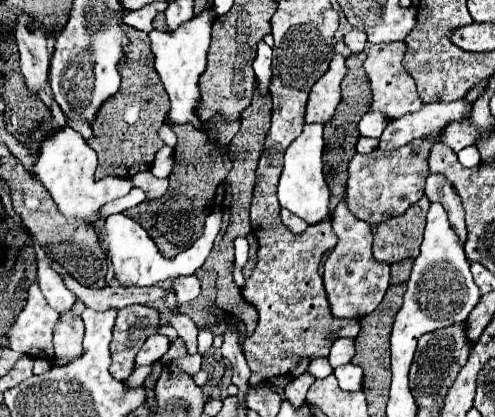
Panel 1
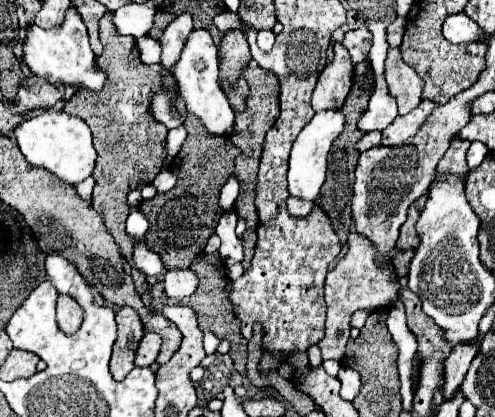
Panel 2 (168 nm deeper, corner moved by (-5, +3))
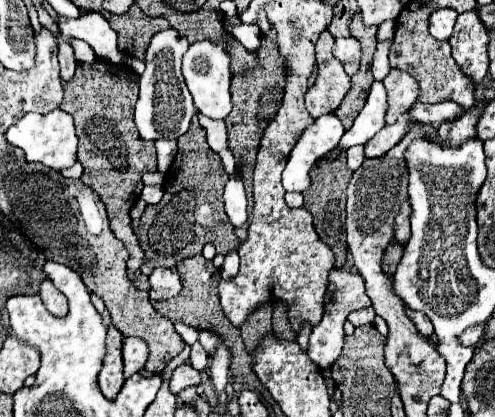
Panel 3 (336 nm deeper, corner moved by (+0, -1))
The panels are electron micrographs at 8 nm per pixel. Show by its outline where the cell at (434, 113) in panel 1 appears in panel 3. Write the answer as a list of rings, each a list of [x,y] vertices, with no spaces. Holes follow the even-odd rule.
[[[405,112],[395,124],[391,126],[385,126],[381,132],[377,132],[365,146],[365,156],[367,158],[379,158],[383,156],[387,150],[391,150],[409,130],[411,126],[411,118],[409,118],[409,112]]]

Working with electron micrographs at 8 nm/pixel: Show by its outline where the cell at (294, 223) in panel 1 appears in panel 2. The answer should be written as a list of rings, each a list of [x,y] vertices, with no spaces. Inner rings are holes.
[[[294,196],[288,198],[288,212],[292,216],[296,216],[296,218],[308,216],[308,212],[312,210],[312,206],[314,206],[314,202],[310,202],[310,200],[300,200],[300,198],[294,198]]]

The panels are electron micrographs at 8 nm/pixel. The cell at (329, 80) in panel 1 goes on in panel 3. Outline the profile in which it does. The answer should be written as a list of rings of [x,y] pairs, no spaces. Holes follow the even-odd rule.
[[[325,30],[317,40],[317,80],[305,94],[305,104],[313,118],[335,112],[351,86],[351,78],[345,74],[331,48],[333,36]]]

